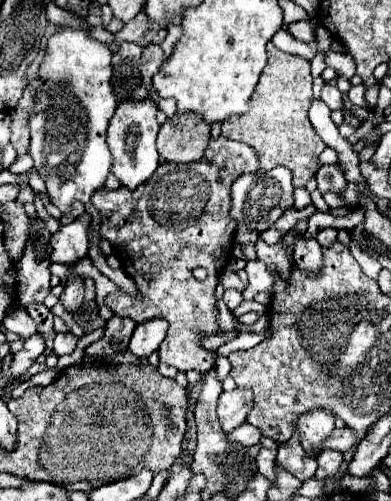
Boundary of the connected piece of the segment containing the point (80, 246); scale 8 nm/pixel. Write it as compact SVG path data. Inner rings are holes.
M81 214L77 220L61 226L51 236L53 262L71 264L71 262L77 262L77 260L85 258L85 254L89 250L89 240L87 240L89 224L91 224L91 216Z

